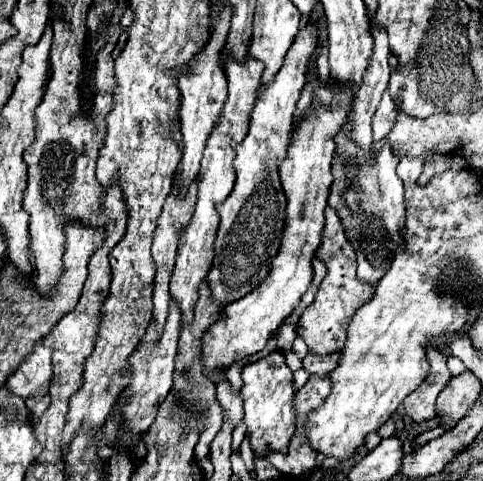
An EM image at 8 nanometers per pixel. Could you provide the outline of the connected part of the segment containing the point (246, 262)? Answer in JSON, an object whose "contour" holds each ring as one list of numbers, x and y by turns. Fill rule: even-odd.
{"contour":[[306,25,298,35,290,51,286,53,284,65,278,71,272,85,264,87,260,99,254,105,250,131,246,139,236,147,236,185,228,199,220,205,220,229,214,243,214,263,208,273,212,297,220,305,228,305,250,293,270,271,272,259,280,247,280,235,284,229,286,197,280,185,278,167,284,161,286,149,292,141,292,115,296,101,306,83,306,69,316,47,316,27]]}

